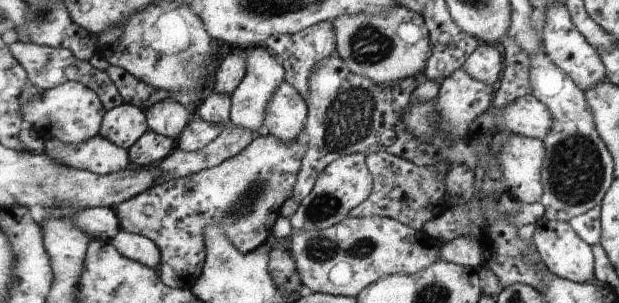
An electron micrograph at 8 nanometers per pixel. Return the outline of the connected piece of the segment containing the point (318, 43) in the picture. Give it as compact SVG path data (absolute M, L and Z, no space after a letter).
M332 20L322 21L298 33L274 35L269 37L264 44L285 67L285 81L295 86L306 100L310 97L309 82L313 68L318 65L318 61L332 57L337 52L336 31L332 22Z

